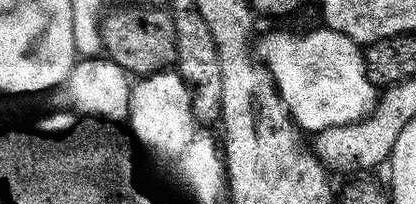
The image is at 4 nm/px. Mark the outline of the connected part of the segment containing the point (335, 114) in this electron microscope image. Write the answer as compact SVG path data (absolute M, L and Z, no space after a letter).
M320 27L314 32L305 32L302 36L292 36L289 32L269 32L255 44L256 55L281 91L283 102L289 108L293 120L309 134L322 132L331 126L359 122L373 111L379 100L379 88L365 66L362 45L334 28Z

